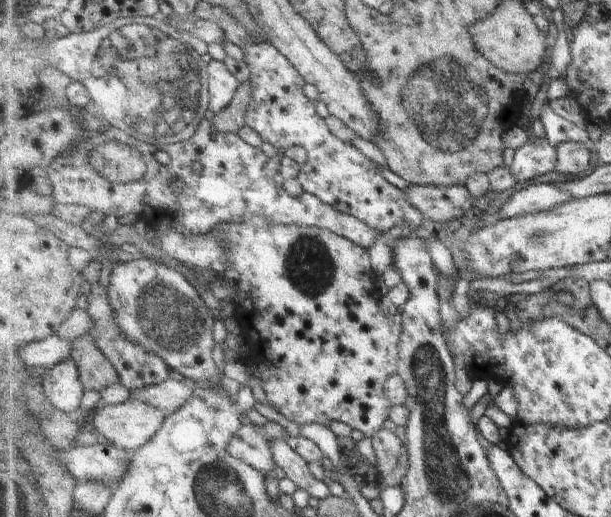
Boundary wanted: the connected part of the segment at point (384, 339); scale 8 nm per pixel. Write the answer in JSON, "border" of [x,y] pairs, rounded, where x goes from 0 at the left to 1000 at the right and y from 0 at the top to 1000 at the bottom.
{"border":[[[404,420],[394,431],[372,431],[360,435],[349,445],[347,453],[355,462],[370,466],[376,476],[375,507],[378,515],[367,530],[388,557],[386,578],[383,580],[386,619],[396,636],[394,646],[408,662],[408,681],[412,685],[408,706],[412,712],[416,733],[424,754],[424,768],[439,785],[452,791],[471,812],[488,818],[491,824],[501,818],[520,818],[537,822],[540,816],[556,814],[570,820],[576,830],[586,830],[596,845],[607,847],[632,812],[640,809],[645,781],[640,781],[633,768],[630,745],[635,731],[650,720],[653,712],[653,662],[660,646],[660,611],[648,607],[632,609],[619,592],[619,580],[625,569],[619,565],[614,551],[615,534],[607,513],[606,484],[599,478],[584,474],[581,468],[550,453],[547,447],[524,439],[493,439],[488,435],[468,437],[430,429],[426,420]]]}

